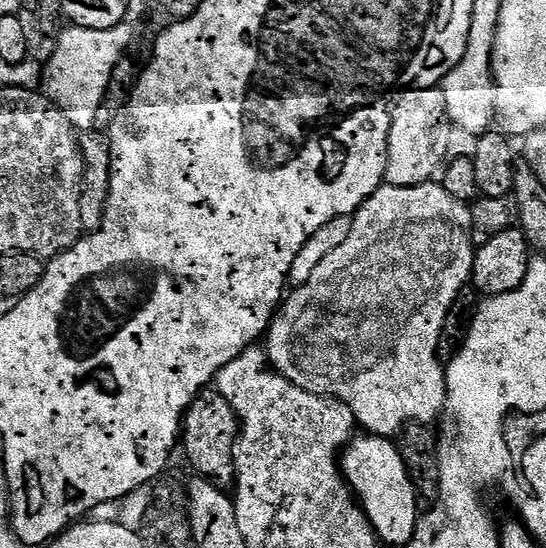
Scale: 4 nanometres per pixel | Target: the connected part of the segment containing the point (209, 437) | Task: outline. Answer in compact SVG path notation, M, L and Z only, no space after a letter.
M218 392L197 394L182 418L182 450L190 465L201 478L217 484L231 479L234 474L234 451L238 437L238 419L232 406Z

